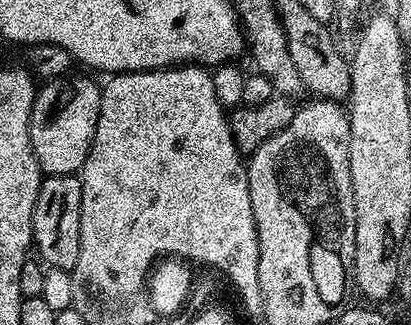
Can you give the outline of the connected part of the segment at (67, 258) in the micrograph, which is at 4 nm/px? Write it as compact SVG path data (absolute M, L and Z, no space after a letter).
M78 175L73 176L43 176L39 185L37 202L33 210L33 226L31 235L33 237L33 248L38 259L44 265L52 264L55 268L70 270L77 266L77 254L81 250L81 190L83 189L82 179Z

